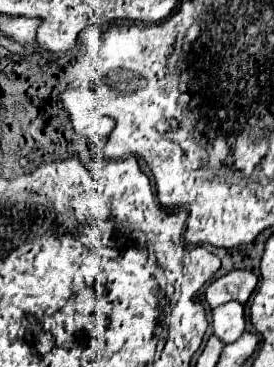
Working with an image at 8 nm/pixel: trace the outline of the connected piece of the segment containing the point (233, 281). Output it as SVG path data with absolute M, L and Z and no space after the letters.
M233 270L215 282L211 282L205 290L205 300L211 308L221 306L225 302L241 302L245 304L251 296L251 292L257 286L257 276L247 270Z

